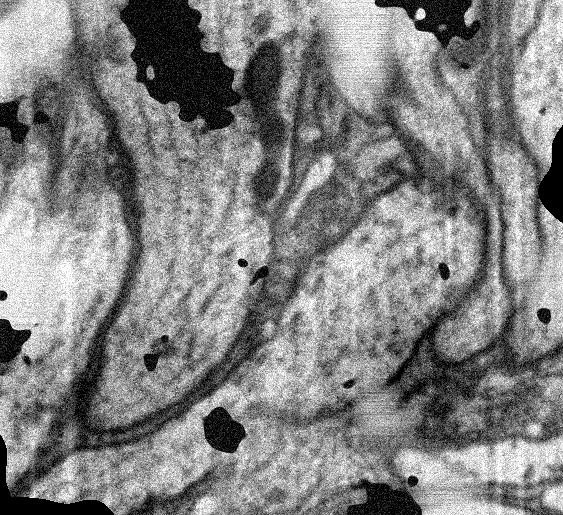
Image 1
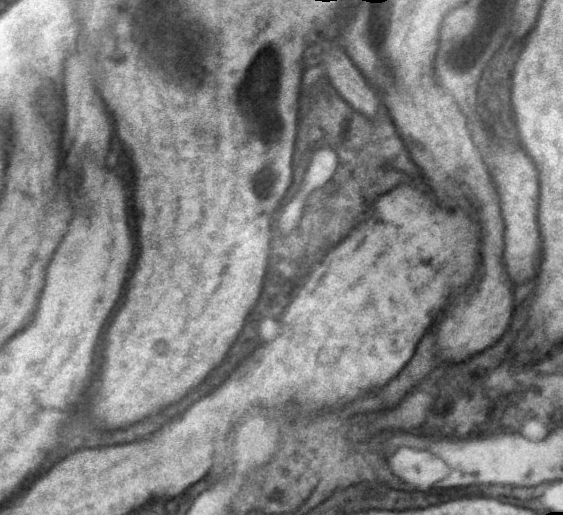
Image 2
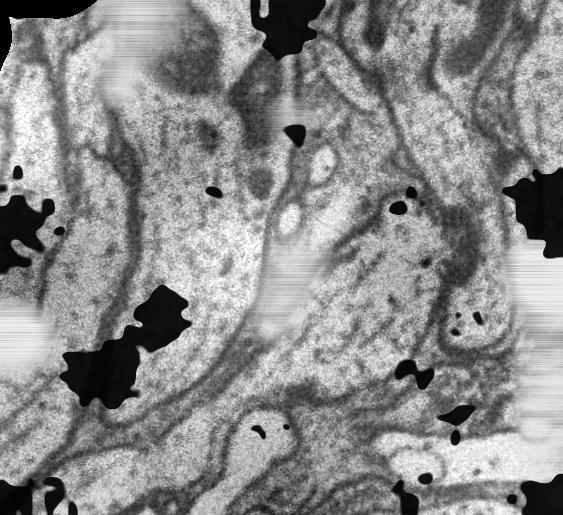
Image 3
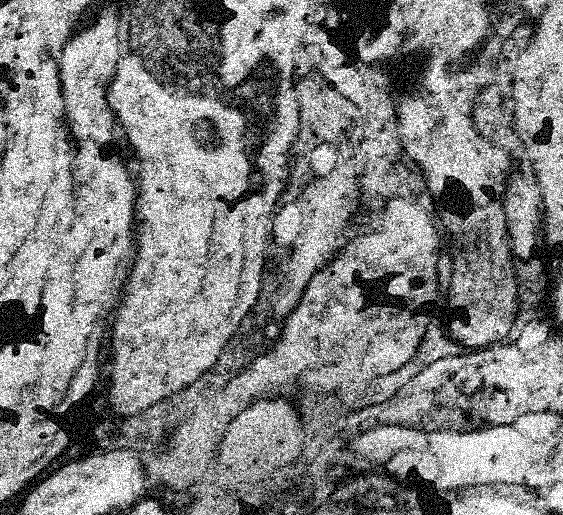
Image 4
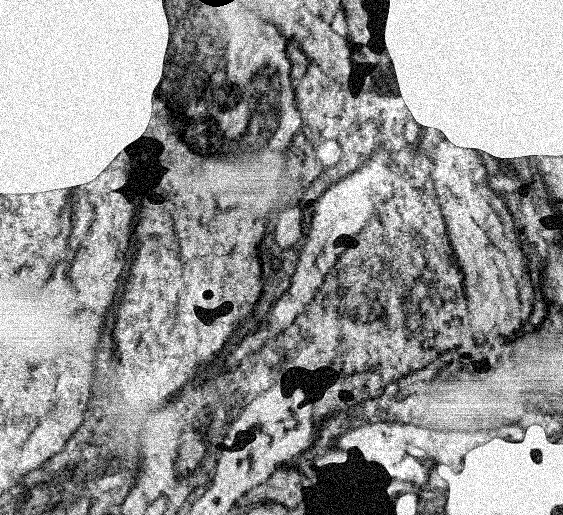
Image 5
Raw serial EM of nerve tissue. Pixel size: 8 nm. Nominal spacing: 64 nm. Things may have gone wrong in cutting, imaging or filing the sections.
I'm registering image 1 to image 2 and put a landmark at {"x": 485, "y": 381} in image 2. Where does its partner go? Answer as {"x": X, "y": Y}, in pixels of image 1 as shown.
{"x": 485, "y": 381}

